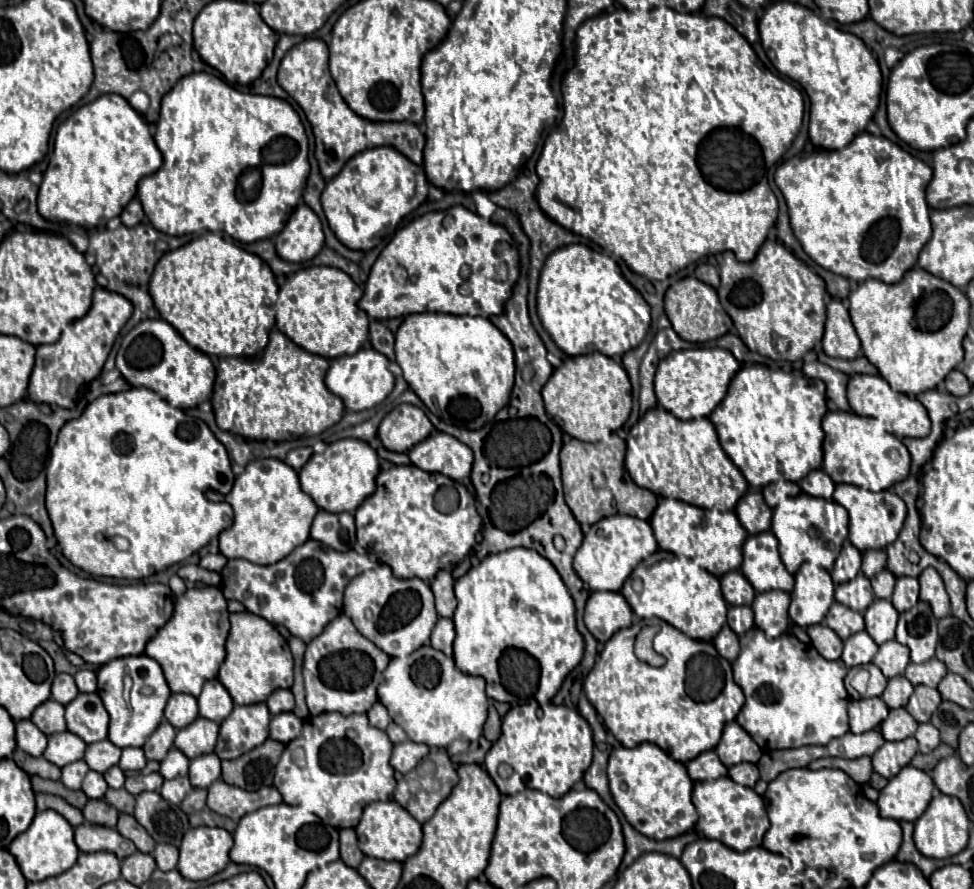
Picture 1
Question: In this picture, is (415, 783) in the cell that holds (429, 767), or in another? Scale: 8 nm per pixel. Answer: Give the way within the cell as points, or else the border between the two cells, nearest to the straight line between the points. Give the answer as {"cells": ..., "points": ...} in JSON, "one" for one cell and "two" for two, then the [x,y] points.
{"cells":"one","points":[[420,775]]}

